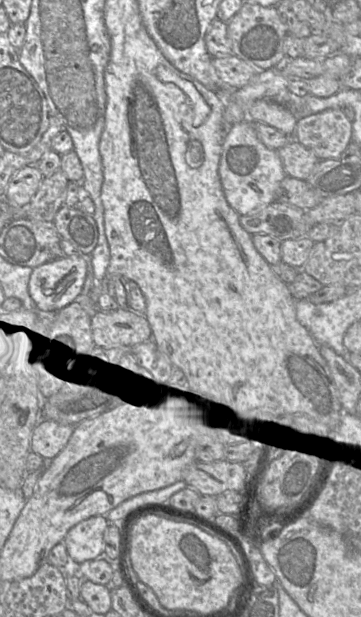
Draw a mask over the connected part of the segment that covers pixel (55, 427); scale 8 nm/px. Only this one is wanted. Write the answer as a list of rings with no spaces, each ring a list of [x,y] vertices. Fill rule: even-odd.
[[[40,419],[30,441],[30,450],[45,461],[51,461],[66,446],[74,426],[54,420]]]

